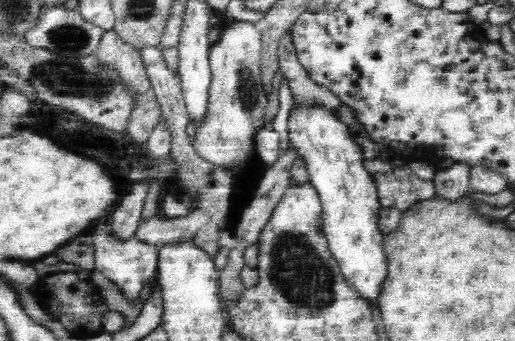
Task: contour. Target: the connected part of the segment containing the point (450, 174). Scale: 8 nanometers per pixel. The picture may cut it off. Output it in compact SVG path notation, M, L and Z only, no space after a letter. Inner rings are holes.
M456 163L445 171L436 172L432 182L437 199L454 203L466 198L471 191L468 170L469 166L465 163Z

